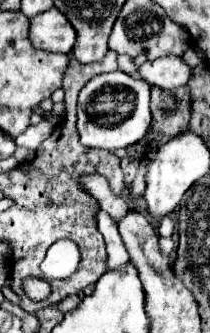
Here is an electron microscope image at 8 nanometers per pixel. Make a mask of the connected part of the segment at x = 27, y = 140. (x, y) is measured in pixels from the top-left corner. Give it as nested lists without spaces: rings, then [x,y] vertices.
[[[41,121],[39,125],[29,125],[27,131],[17,137],[17,145],[35,151],[39,147],[39,143],[51,135],[51,131],[53,131],[53,123],[49,123],[49,121]]]

